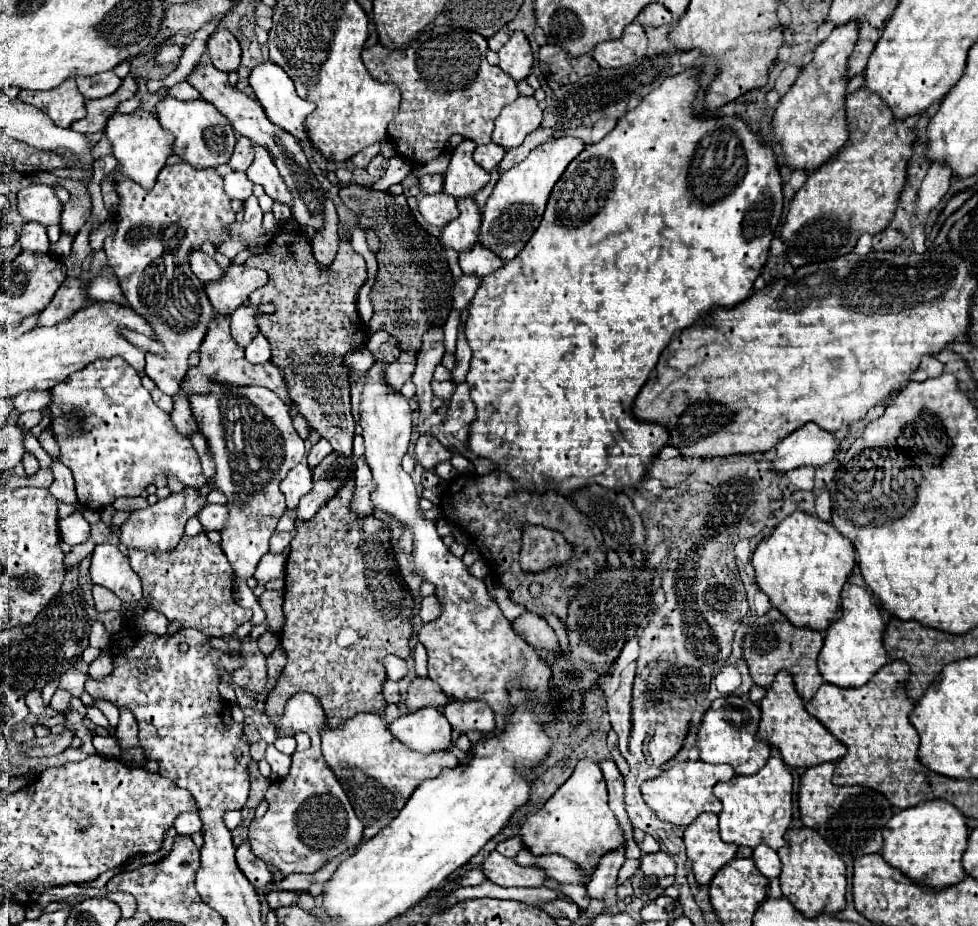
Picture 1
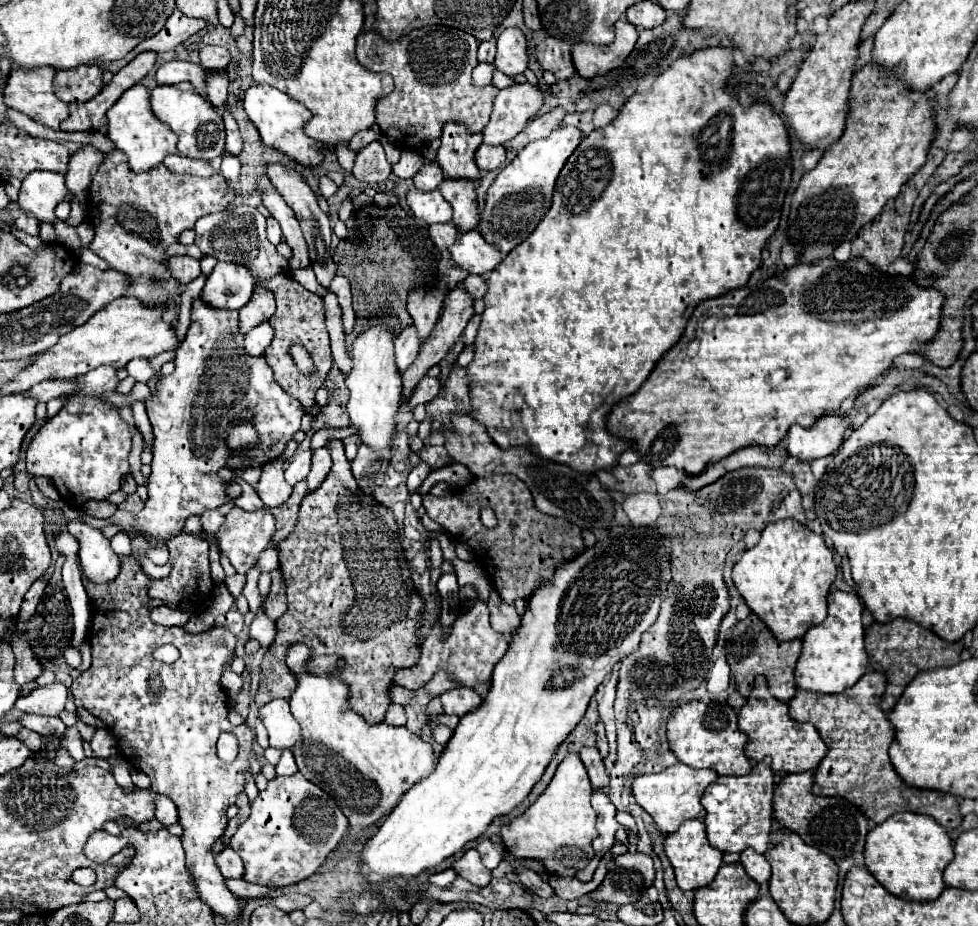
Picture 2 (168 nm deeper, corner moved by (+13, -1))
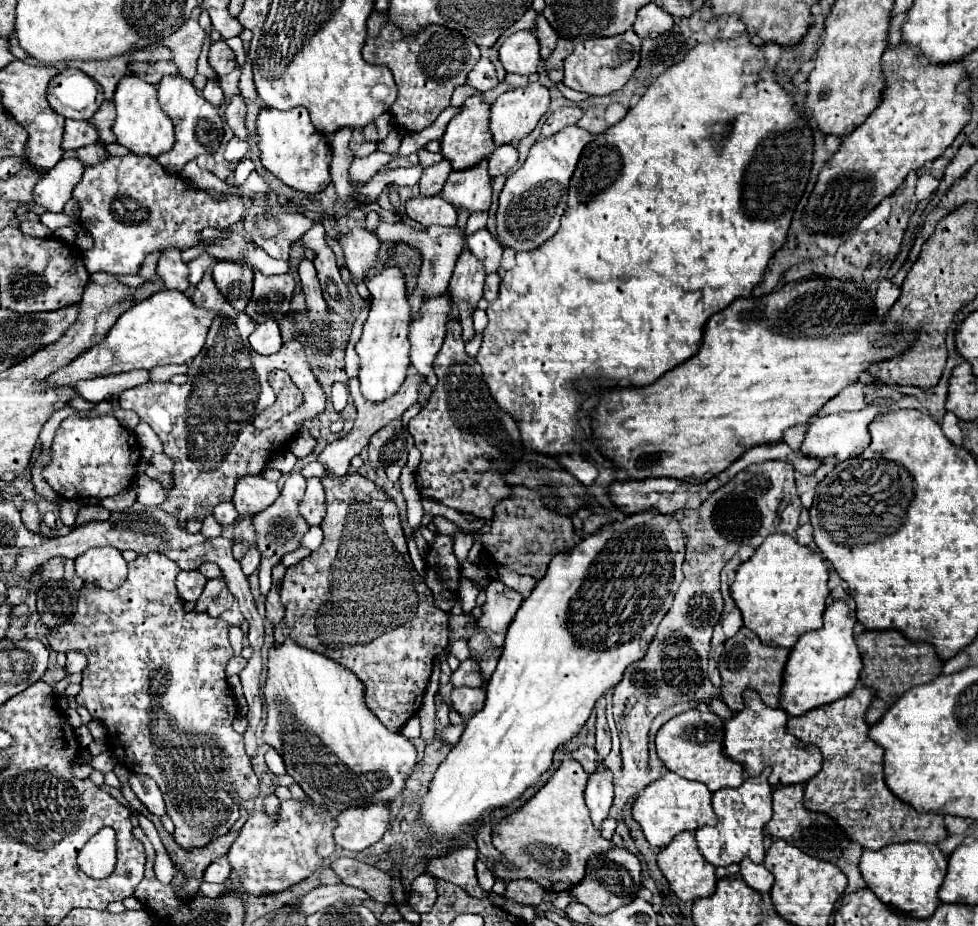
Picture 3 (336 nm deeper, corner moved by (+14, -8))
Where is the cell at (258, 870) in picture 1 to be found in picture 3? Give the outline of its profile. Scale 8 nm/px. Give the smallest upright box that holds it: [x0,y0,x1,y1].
[203,858,231,884]

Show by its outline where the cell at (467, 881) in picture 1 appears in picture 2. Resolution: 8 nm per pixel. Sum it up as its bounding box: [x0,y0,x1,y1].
[430,869,458,887]

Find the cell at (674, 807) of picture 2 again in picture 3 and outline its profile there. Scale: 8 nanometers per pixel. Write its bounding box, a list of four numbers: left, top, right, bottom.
[631,772,717,848]

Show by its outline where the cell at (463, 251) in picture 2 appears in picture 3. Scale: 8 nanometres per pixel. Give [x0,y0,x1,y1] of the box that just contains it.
[467,228,503,274]

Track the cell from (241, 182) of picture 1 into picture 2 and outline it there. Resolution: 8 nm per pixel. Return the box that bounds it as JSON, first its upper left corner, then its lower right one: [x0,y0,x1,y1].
[220,153,240,183]

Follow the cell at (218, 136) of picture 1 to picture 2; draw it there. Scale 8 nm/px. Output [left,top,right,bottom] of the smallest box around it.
[150,85,224,161]

